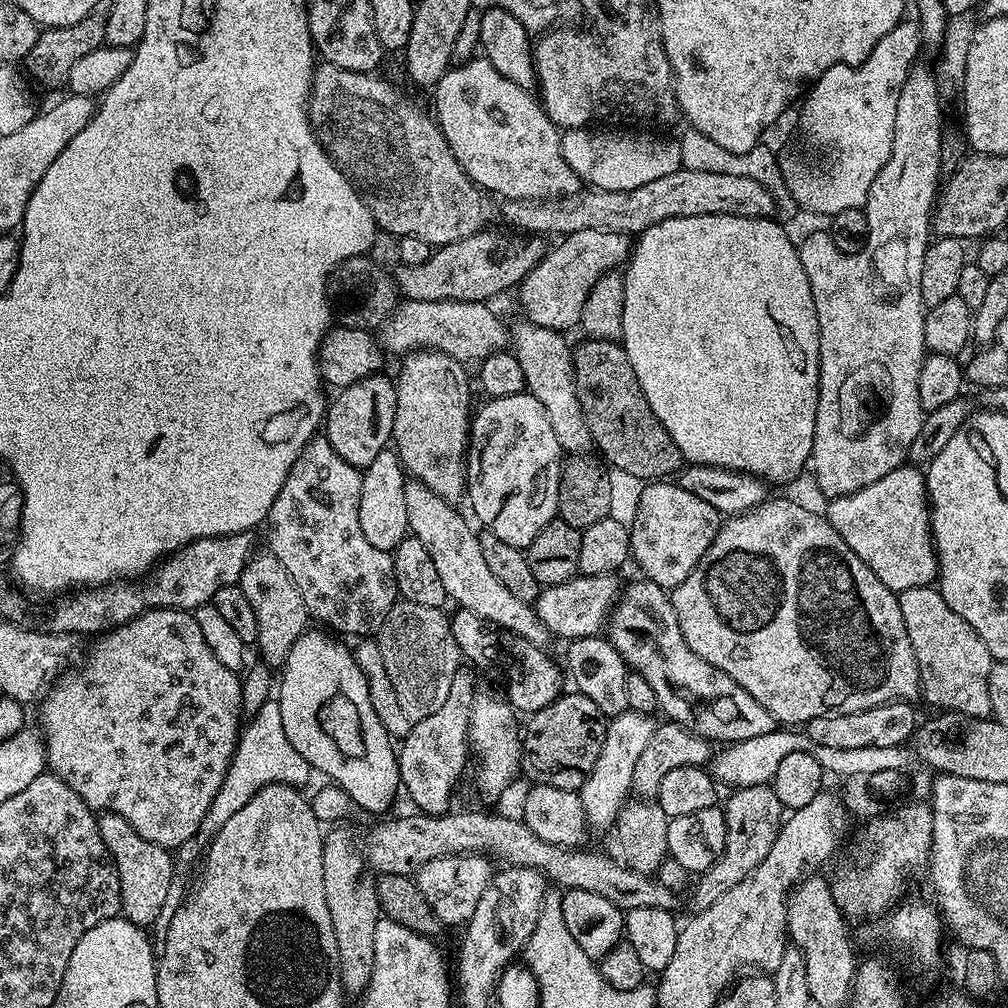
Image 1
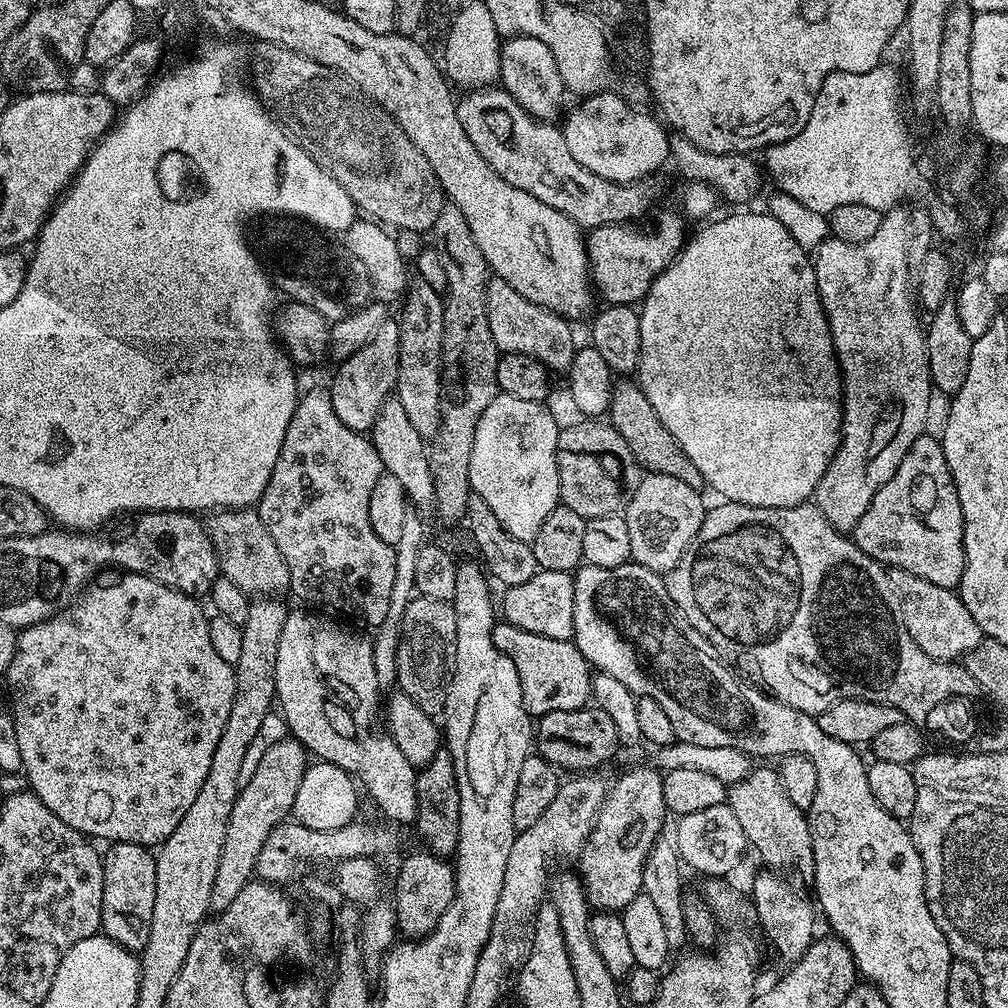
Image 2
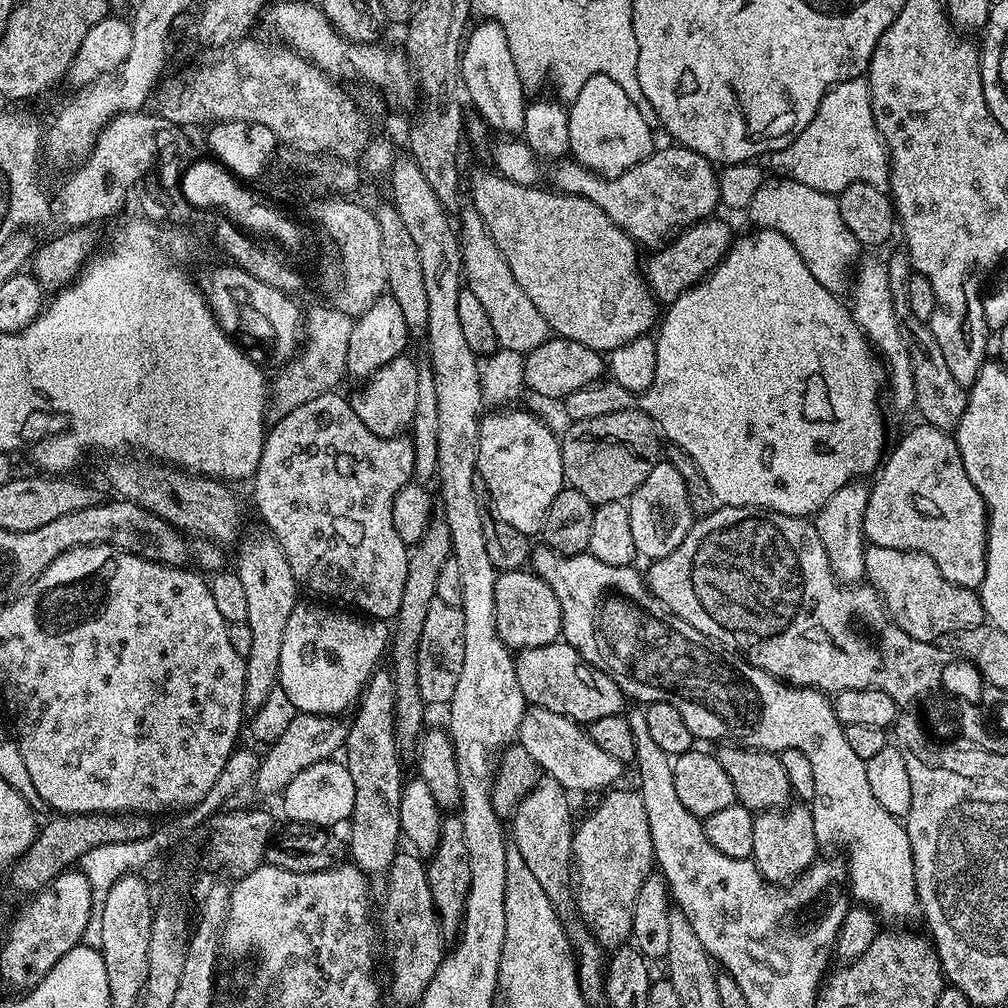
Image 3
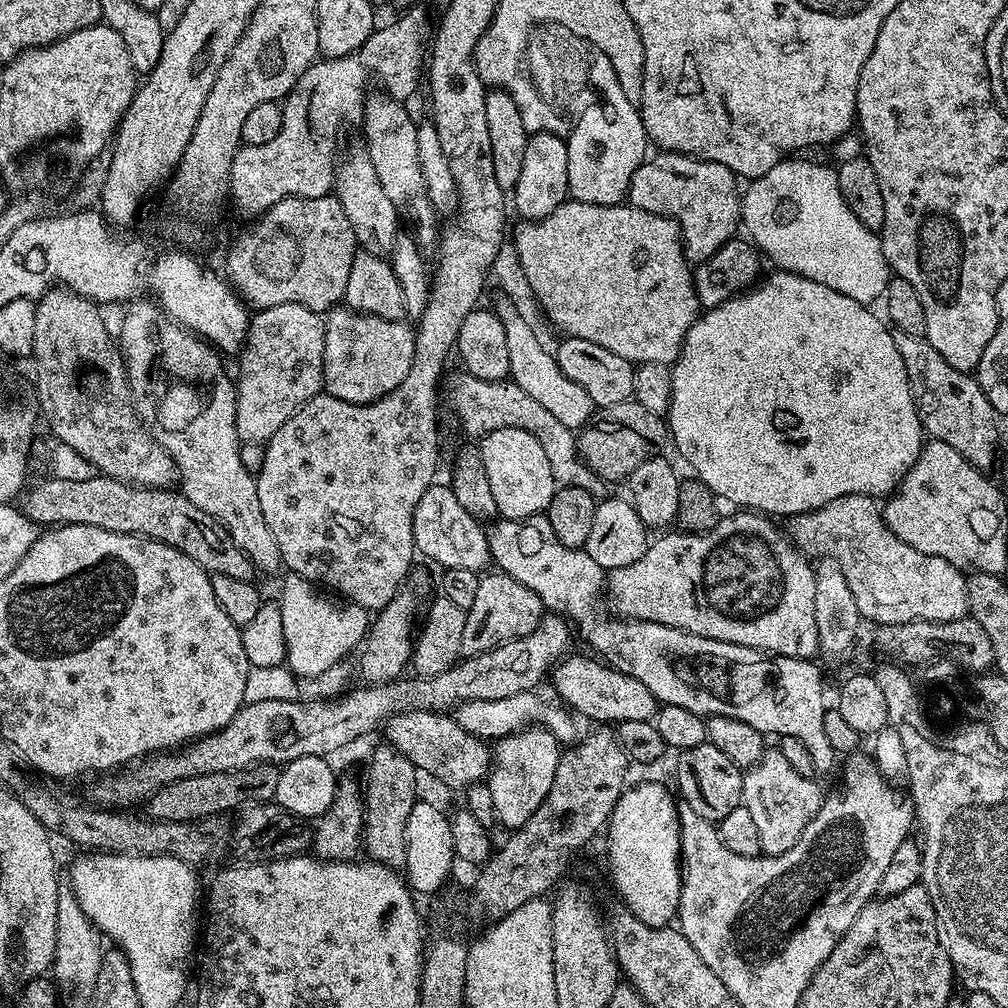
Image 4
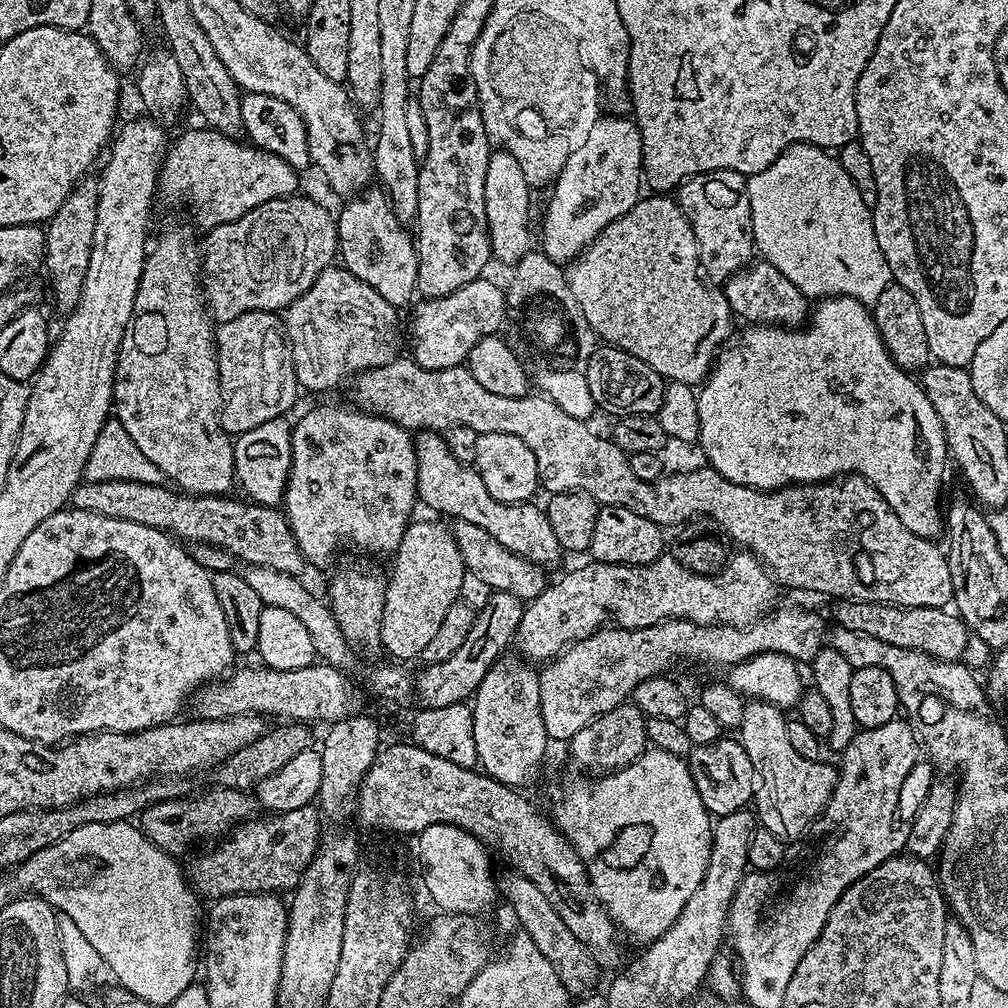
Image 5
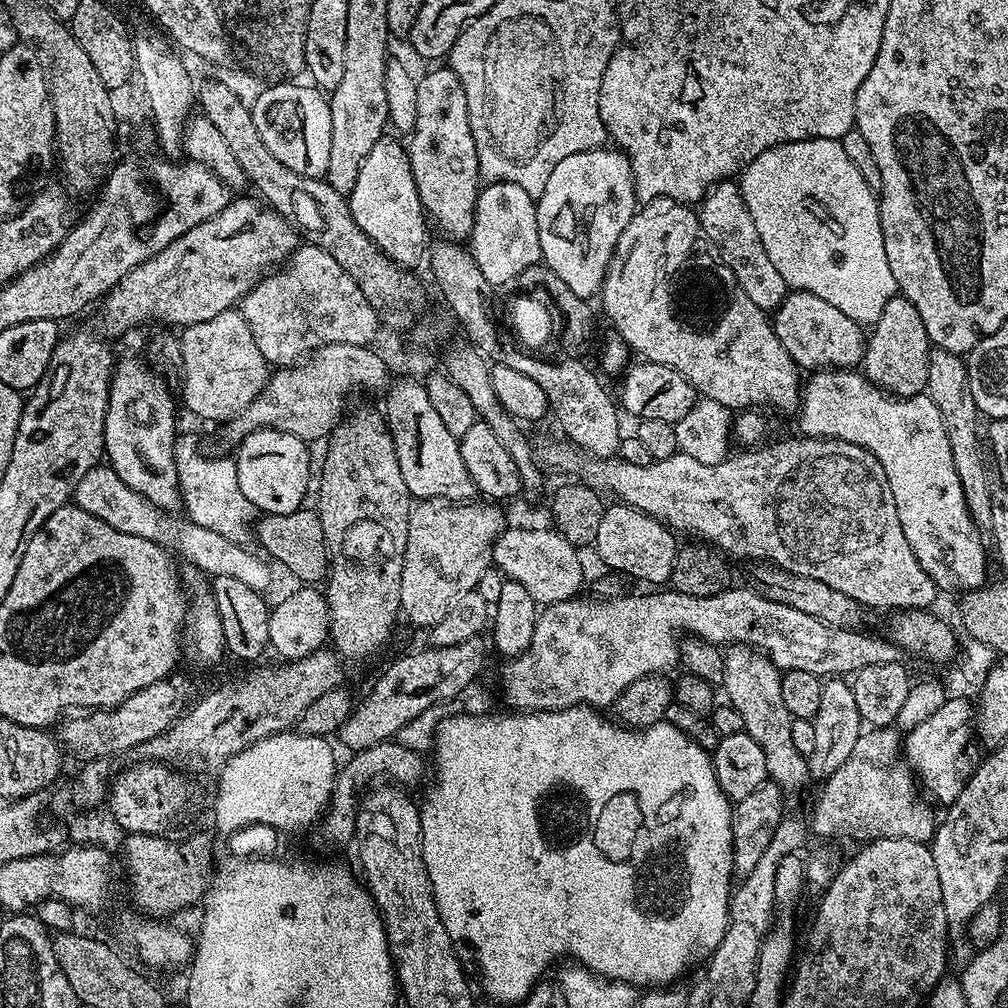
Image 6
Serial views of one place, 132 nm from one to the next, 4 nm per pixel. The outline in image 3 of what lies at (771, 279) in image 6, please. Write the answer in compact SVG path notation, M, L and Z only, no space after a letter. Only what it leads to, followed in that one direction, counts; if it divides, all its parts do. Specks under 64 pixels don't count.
M668 146L657 147L638 166L611 178L592 172L575 159L561 159L553 167L557 168L552 172L551 187L566 196L581 196L594 202L637 245L659 245L691 224L709 219L720 204L718 172L712 161L689 148L664 147Z

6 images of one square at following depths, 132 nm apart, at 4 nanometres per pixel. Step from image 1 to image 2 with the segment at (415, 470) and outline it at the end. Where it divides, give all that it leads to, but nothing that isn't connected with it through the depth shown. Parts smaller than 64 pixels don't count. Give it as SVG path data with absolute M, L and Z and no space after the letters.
M416 278L409 283L408 291L404 293L399 305L400 349L394 396L402 402L411 425L422 438L435 436L440 425L440 386L444 370L444 301L445 297L438 290L434 290L434 286Z

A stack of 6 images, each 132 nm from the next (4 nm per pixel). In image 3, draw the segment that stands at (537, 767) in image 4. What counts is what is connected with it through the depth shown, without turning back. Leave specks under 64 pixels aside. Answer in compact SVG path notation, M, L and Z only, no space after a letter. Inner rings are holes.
M541 775L536 785L520 799L515 812L510 817L510 840L522 854L526 866L534 874L534 879L542 885L546 898L556 906L560 919L567 922L568 941L572 944L572 954L576 957L576 977L580 992L584 995L585 1005L604 1004L604 970L606 952L592 936L588 928L576 916L574 901L574 865L572 862L572 834L574 819L568 809L570 793L555 778ZM572 919L572 921L570 920Z

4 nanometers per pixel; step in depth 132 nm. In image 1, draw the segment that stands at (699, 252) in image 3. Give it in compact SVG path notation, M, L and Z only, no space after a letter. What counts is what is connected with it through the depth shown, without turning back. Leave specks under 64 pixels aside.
M578 230L569 232L557 248L549 247L545 251L542 262L526 274L524 281L518 286L520 304L524 307L527 323L537 324L539 328L552 328L556 332L564 332L568 328L576 328L580 323L582 308L586 306L586 298L590 290L608 272L617 271L627 261L633 246L633 241L622 232L607 232L606 230Z

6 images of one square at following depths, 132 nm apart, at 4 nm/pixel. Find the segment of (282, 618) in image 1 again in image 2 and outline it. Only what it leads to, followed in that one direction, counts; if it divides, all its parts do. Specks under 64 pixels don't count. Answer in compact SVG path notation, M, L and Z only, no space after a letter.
M229 508L215 513L212 521L207 521L208 537L214 542L218 554L220 574L230 578L238 590L248 593L252 598L276 598L279 592L289 591L293 578L288 572L286 562L270 538L270 530L262 522L259 511L252 508Z

